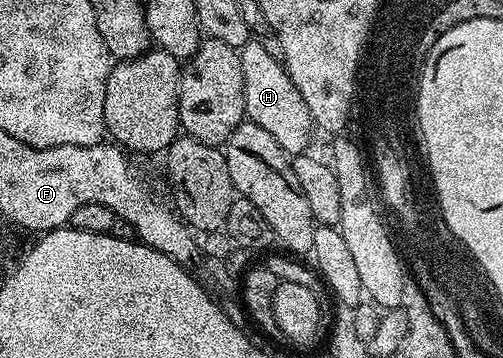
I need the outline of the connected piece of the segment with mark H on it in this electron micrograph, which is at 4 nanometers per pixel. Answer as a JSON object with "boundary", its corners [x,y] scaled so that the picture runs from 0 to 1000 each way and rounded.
{"boundary":[[[495,115],[485,131],[475,134],[475,145],[485,207],[487,324],[499,341],[521,349],[521,360],[529,360],[529,372],[537,372],[575,436],[610,425],[624,346],[616,327],[616,304],[608,304],[608,282],[600,282],[600,260],[592,260],[563,173],[529,148],[521,123],[507,115]]]}

